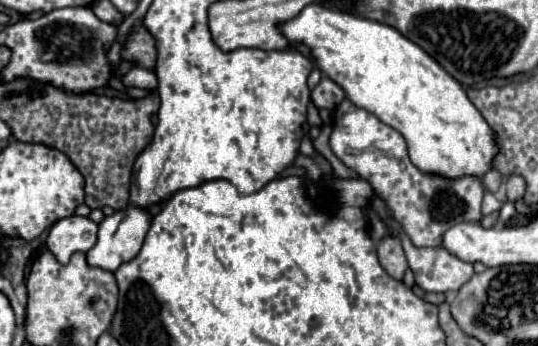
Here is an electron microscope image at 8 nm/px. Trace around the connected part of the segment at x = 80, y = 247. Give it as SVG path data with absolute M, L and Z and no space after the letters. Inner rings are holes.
M67 216L55 222L47 236L49 252L67 264L73 252L87 252L97 242L97 224L85 216Z

